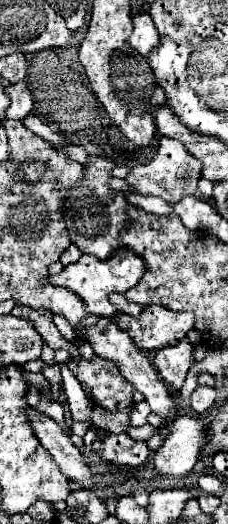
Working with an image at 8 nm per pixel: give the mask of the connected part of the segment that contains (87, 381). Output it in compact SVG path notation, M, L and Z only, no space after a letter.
M94 357L92 361L68 361L70 371L78 377L78 381L94 395L94 403L106 407L110 411L120 411L122 407L132 403L134 387L122 379L116 371L116 365Z

